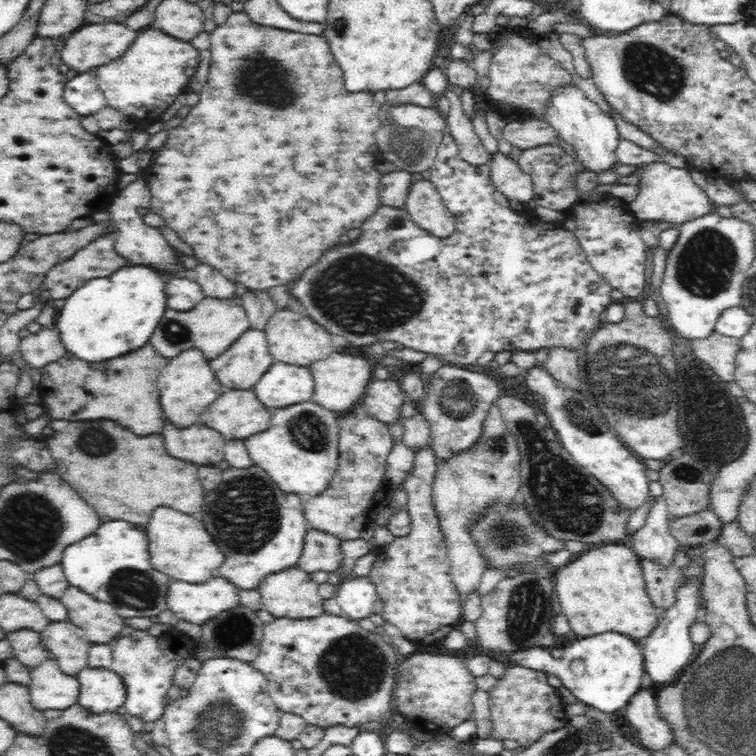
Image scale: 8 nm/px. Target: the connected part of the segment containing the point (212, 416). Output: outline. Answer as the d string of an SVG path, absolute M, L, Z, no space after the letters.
M226 390L201 414L200 422L202 426L206 425L220 433L226 441L246 441L247 438L268 430L271 425L271 410L260 404L252 390Z

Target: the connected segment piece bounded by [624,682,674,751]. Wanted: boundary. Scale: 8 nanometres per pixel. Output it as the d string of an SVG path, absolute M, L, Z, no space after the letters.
M646 682L637 688L624 710L625 723L638 731L638 738L652 751L674 742L670 724L661 718L659 699L654 688Z

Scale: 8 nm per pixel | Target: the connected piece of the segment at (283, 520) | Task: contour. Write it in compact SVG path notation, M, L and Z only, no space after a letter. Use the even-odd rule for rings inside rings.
M253 464L248 470L238 470L232 467L224 470L220 486L217 486L214 492L210 492L206 496L206 500L214 500L214 504L210 508L212 510L212 522L206 522L206 510L204 510L202 520L226 556L223 565L218 570L218 576L228 580L233 586L236 586L236 589L255 590L267 576L282 572L298 564L308 531L306 517L304 517L302 510L303 500L296 496L284 494L280 492L280 489L276 490L276 485L273 484L272 479L260 467ZM228 512L232 512L236 516L236 522L226 520Z

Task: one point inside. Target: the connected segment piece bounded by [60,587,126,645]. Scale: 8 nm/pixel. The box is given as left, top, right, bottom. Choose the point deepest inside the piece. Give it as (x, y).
(102, 625)

